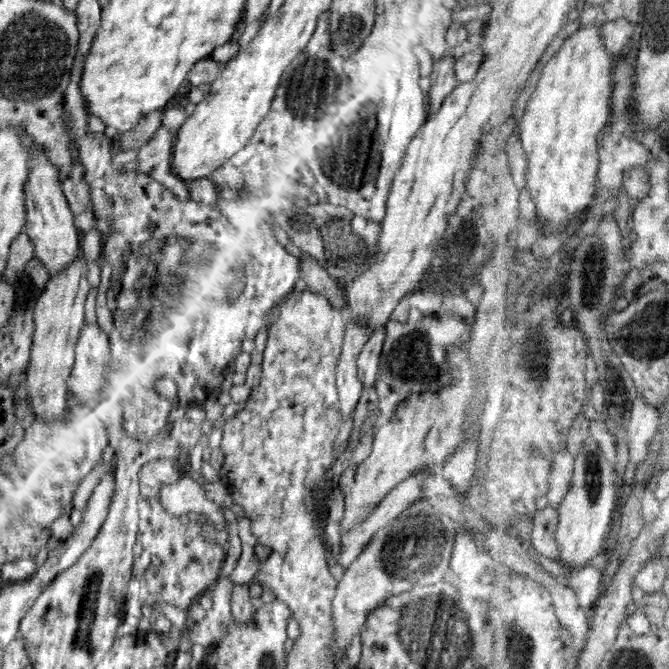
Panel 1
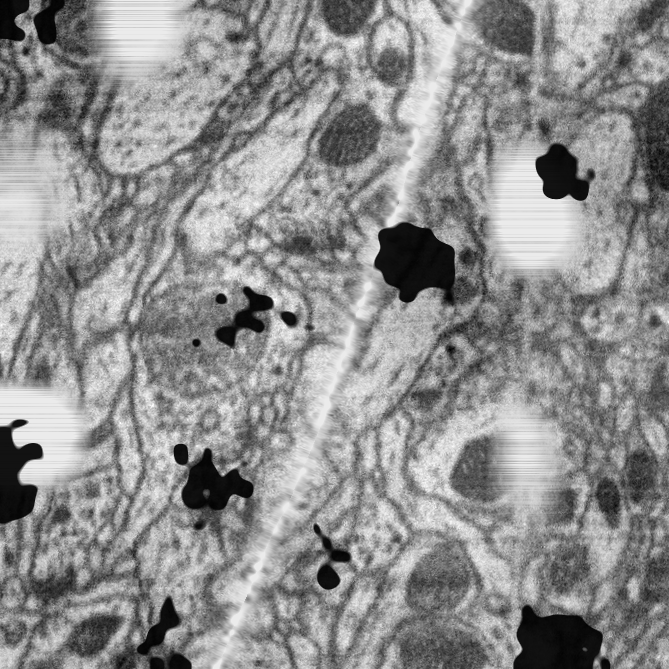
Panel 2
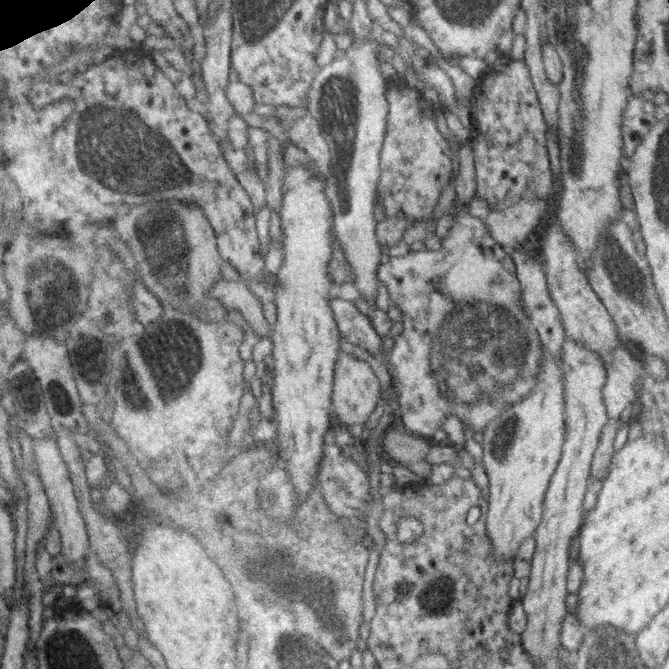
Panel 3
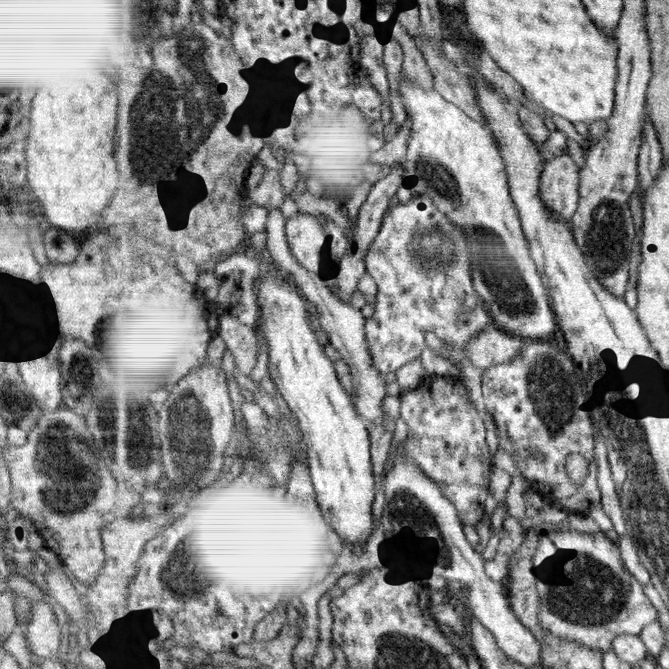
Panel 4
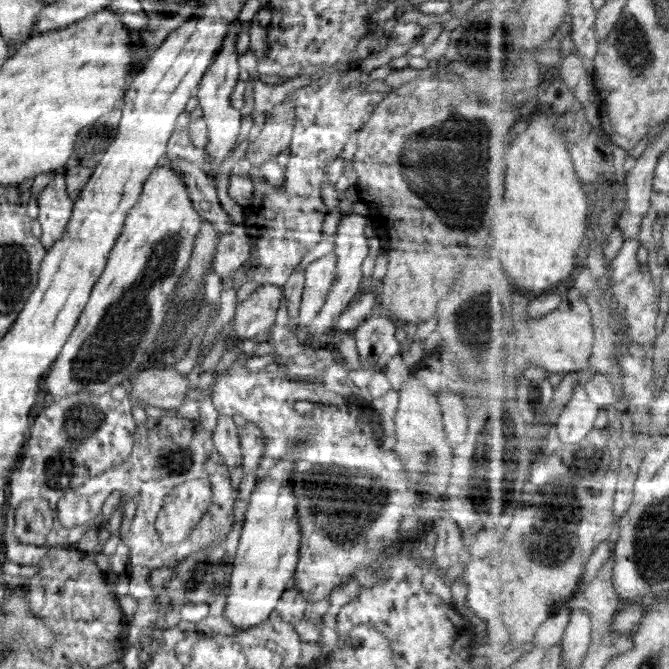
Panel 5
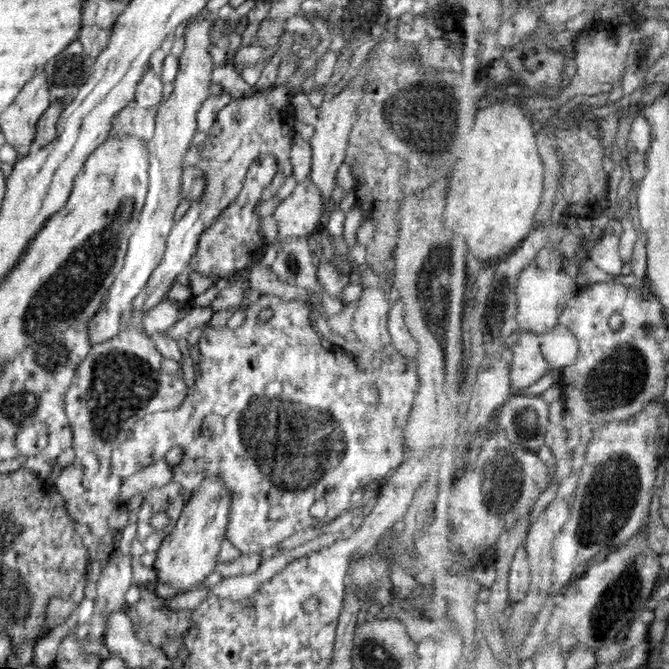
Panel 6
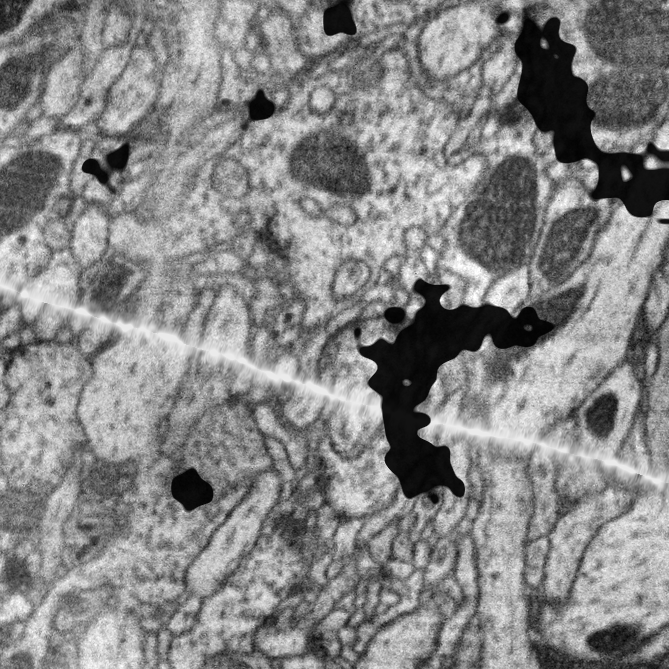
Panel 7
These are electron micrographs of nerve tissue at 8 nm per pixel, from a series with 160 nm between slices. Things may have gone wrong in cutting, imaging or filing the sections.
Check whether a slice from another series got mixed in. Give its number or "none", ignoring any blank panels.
none

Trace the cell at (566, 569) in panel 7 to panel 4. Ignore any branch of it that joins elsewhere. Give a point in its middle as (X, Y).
(558, 182)

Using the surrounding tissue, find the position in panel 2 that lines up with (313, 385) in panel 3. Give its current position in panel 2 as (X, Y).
(374, 369)

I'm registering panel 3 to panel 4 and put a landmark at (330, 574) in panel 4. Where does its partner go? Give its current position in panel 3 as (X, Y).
(249, 94)

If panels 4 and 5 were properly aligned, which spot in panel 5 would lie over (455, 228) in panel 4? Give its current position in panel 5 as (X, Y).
(163, 276)

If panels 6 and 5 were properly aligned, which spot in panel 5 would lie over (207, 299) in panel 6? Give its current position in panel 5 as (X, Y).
(247, 359)

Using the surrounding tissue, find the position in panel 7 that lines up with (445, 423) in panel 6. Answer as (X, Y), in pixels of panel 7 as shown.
(173, 167)

